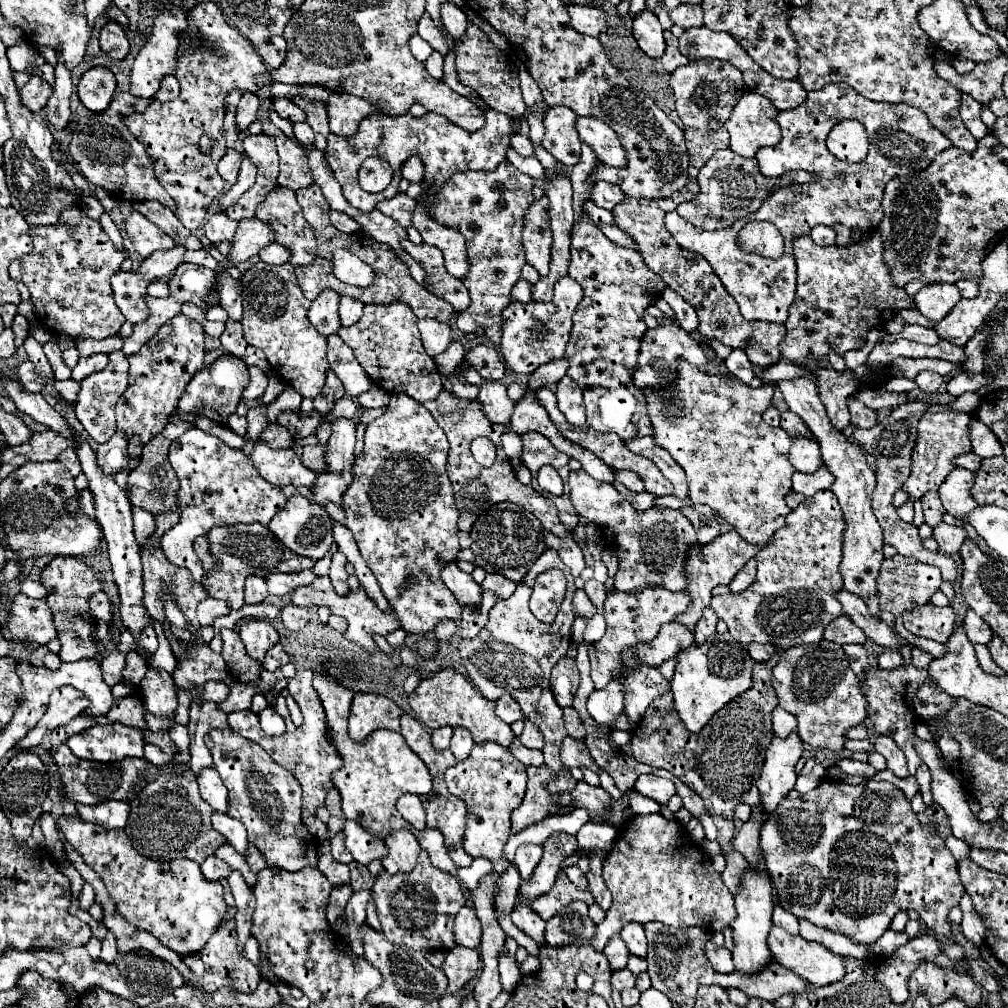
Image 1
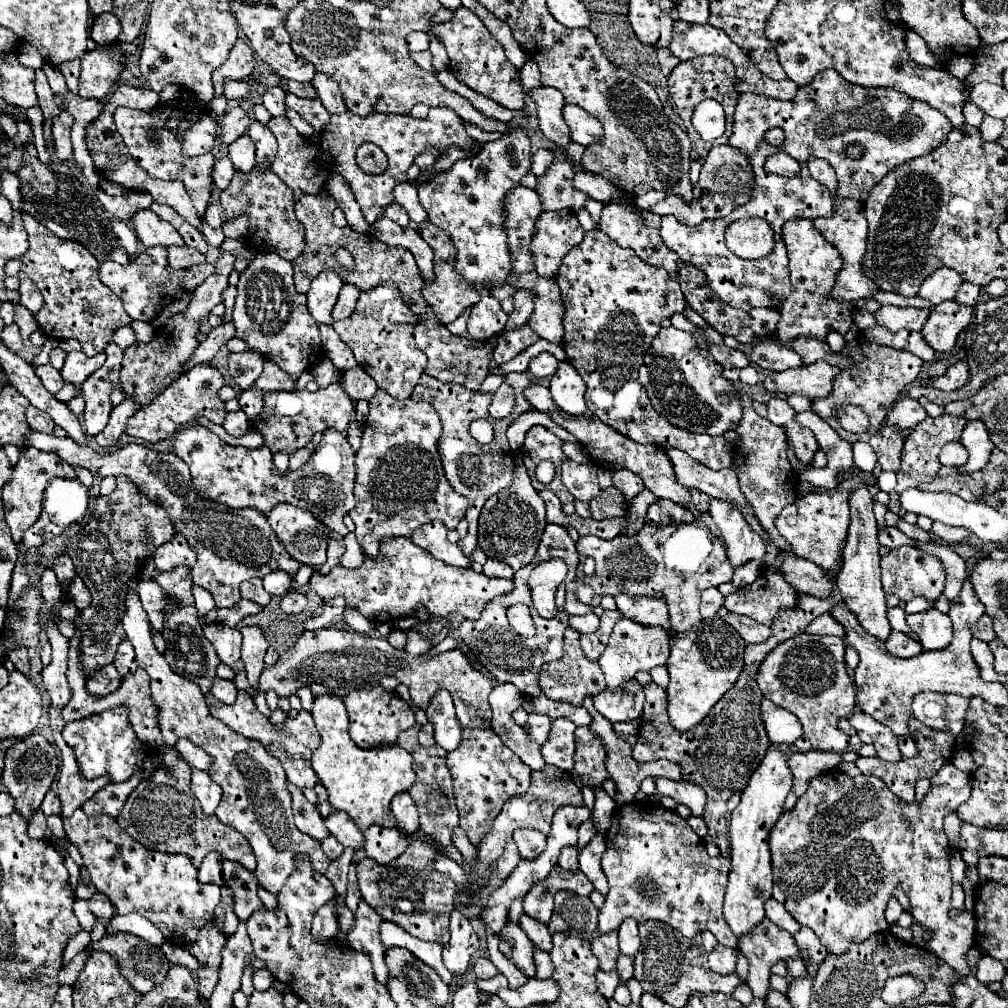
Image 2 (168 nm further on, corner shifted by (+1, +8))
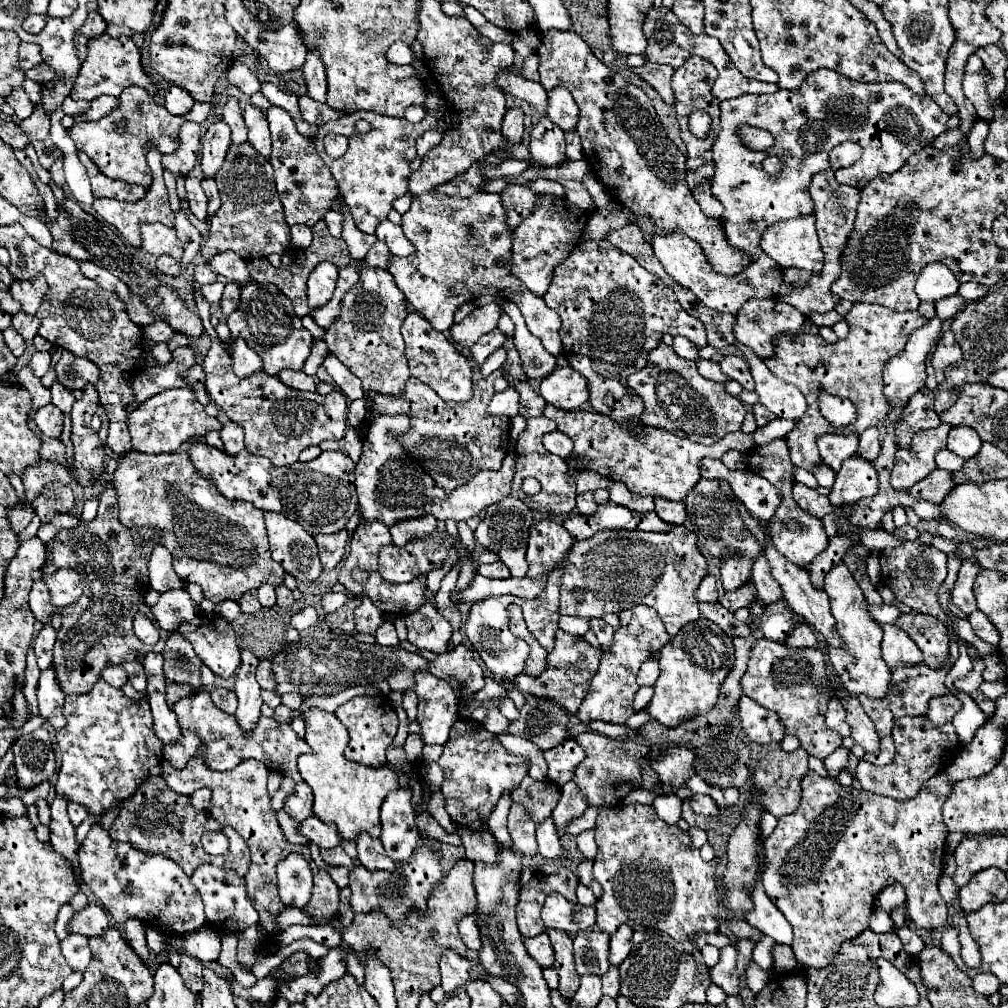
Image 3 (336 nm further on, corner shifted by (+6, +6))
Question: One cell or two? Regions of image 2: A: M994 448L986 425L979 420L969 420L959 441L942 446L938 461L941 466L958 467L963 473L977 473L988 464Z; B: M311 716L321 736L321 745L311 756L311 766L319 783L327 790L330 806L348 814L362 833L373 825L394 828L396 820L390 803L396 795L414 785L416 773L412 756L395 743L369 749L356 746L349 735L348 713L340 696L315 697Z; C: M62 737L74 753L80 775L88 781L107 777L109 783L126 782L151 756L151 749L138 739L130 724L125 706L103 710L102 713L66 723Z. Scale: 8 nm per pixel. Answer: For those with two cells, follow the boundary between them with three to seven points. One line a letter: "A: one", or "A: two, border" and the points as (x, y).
A: two, border (959, 441), (968, 453), (967, 459), (960, 468)
B: one
C: one

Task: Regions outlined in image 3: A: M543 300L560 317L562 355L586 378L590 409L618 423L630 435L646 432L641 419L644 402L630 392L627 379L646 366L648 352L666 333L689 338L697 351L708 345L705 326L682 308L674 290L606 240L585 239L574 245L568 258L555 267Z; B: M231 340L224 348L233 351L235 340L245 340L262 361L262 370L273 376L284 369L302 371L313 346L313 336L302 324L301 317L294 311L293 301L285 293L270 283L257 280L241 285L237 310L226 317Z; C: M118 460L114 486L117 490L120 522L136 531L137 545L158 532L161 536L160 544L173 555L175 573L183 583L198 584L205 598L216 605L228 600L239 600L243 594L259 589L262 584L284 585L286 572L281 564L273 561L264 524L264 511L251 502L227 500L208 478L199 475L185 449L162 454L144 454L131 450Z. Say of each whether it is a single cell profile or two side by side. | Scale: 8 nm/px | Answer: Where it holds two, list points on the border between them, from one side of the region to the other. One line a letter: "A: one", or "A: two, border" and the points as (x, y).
A: one
B: one
C: one

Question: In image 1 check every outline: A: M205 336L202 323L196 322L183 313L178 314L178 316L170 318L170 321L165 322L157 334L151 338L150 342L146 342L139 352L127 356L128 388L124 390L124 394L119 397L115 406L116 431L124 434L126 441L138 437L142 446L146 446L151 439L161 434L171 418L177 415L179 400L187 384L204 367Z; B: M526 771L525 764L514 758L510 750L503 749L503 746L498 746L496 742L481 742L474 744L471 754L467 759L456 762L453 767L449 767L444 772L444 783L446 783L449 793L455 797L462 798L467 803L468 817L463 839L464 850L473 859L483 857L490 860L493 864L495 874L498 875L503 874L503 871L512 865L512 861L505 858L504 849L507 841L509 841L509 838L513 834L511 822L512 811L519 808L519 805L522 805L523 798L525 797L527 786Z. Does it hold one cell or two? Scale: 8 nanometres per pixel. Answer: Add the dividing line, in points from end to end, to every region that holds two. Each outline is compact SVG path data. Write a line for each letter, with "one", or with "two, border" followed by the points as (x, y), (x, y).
A: one
B: one

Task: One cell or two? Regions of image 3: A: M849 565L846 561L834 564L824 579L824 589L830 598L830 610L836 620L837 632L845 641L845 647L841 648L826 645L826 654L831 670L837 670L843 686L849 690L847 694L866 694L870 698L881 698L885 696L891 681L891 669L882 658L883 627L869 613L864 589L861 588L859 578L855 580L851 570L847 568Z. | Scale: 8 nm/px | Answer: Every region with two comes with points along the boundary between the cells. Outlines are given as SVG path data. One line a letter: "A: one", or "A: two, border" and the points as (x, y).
A: one

